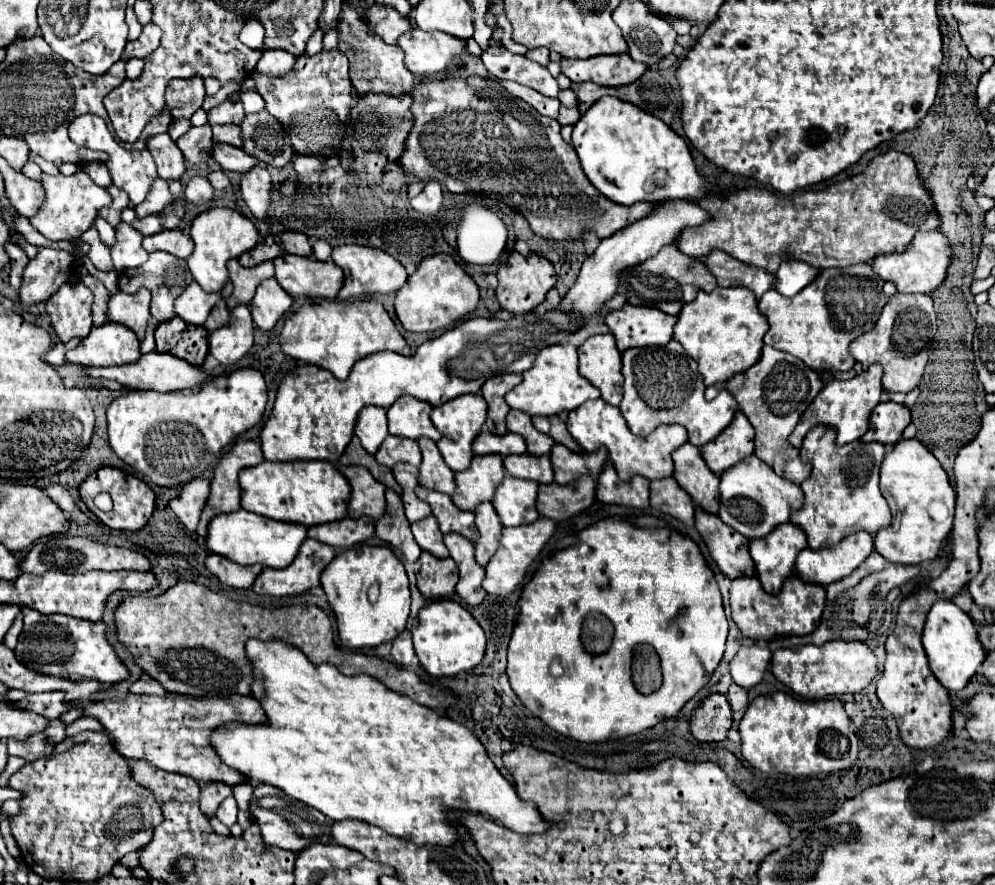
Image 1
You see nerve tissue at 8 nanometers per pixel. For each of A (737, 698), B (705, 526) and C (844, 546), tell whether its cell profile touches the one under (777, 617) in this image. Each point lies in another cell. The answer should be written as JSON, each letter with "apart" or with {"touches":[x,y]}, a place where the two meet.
{"A":"apart","B":{"touches":[743,577]},"C":{"touches":[807,583]}}

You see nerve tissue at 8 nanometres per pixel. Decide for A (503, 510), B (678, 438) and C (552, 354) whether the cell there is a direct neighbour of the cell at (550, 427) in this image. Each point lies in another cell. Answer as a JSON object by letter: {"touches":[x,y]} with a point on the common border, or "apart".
{"A":"apart","B":{"touches":[573,437]},"C":{"touches":[543,417]}}

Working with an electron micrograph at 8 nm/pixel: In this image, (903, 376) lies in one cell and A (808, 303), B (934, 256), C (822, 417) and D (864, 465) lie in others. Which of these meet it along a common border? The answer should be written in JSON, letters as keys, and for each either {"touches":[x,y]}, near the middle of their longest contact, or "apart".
{"A":{"touches":[866,332]},"B":{"touches":[912,293]},"C":{"touches":[881,377]},"D":"apart"}

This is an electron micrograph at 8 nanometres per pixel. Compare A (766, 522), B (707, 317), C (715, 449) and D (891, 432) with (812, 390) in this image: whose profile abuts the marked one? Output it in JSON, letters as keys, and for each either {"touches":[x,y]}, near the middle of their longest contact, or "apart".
{"A":{"touches":[775,471]},"B":{"touches":[739,371]},"C":{"touches":[751,426]},"D":"apart"}

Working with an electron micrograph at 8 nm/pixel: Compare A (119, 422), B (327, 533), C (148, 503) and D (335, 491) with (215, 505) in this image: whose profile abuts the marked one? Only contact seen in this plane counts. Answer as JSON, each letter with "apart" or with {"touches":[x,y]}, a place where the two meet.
{"A":{"touches":[223,452]},"B":"apart","C":"apart","D":{"touches":[239,483]}}

